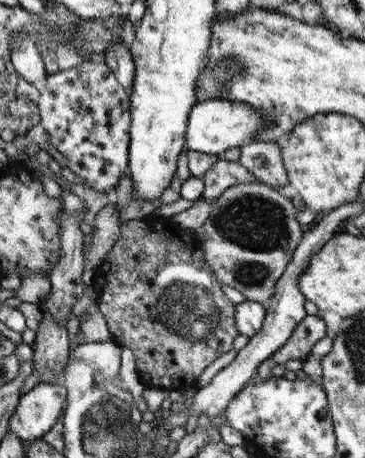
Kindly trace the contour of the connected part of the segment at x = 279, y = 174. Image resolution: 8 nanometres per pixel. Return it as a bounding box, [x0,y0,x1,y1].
[238,140,288,187]

